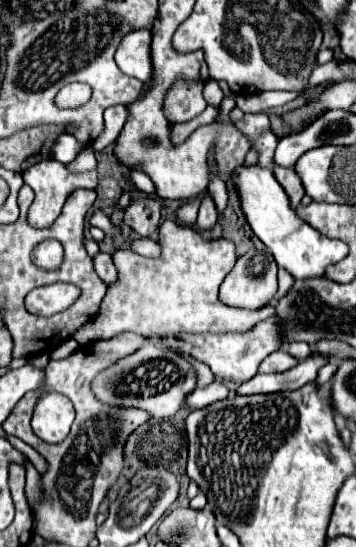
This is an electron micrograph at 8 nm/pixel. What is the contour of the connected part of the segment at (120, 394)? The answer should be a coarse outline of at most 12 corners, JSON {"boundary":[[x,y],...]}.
{"boundary":[[143,345],[91,389],[99,401],[167,419],[197,387],[179,353]]}

